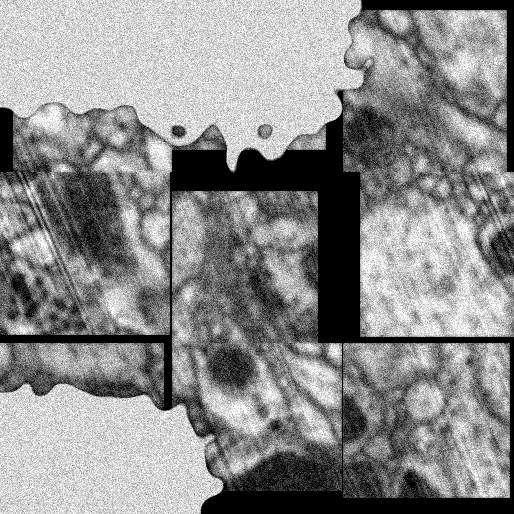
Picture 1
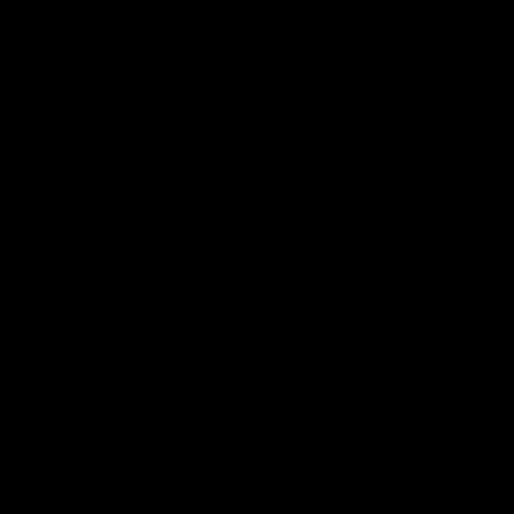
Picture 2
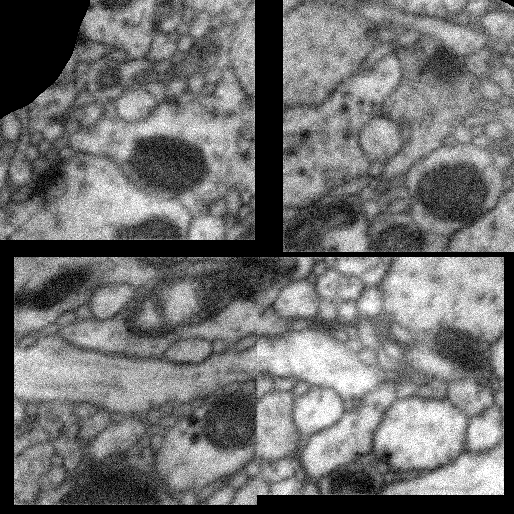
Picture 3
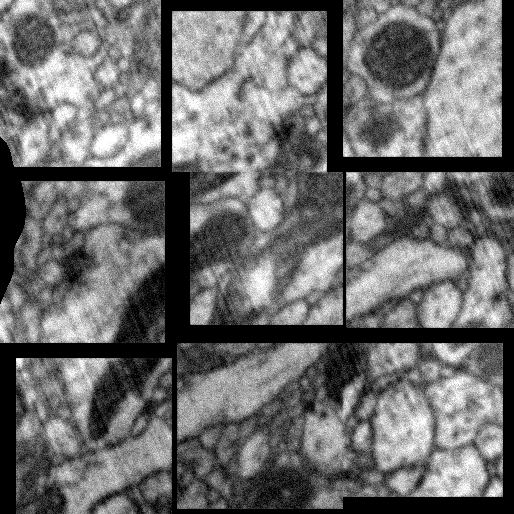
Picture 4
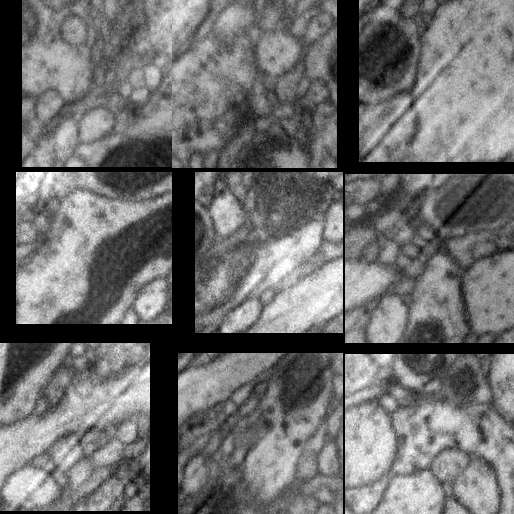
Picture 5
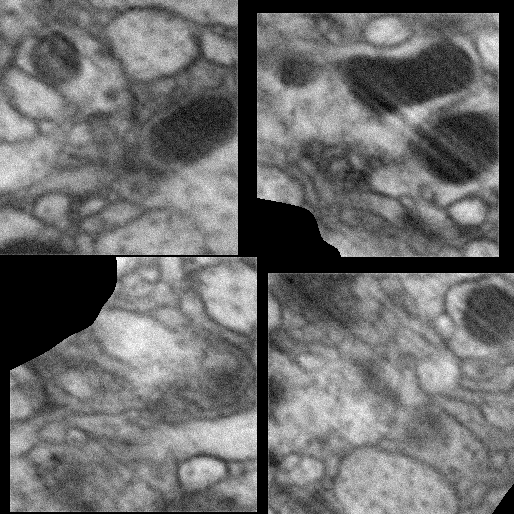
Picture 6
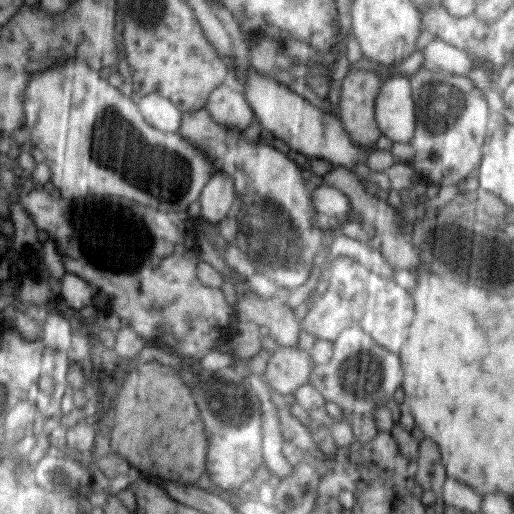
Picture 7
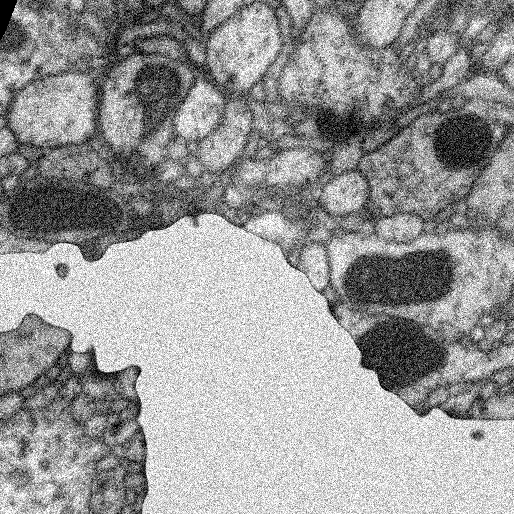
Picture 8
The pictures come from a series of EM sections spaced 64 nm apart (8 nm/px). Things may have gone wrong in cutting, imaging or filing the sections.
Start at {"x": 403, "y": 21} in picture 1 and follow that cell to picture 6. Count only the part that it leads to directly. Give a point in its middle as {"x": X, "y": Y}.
{"x": 387, "y": 31}

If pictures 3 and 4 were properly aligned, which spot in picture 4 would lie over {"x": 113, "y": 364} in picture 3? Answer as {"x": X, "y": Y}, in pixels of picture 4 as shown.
{"x": 216, "y": 379}

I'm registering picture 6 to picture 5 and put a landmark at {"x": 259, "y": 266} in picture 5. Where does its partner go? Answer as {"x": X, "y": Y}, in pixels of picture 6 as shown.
{"x": 252, "y": 493}

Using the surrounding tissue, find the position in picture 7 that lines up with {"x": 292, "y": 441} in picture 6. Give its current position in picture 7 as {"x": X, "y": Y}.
{"x": 135, "y": 313}

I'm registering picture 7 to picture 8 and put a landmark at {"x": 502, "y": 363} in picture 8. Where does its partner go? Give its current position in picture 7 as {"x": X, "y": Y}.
{"x": 9, "y": 187}

